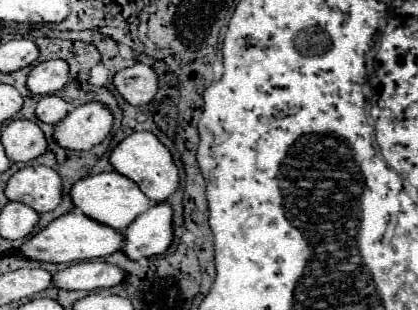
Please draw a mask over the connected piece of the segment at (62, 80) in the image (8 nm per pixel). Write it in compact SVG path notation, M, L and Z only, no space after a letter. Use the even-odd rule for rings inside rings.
M47 60L37 64L29 78L27 78L27 88L33 94L53 94L61 90L69 82L69 64L65 60Z

